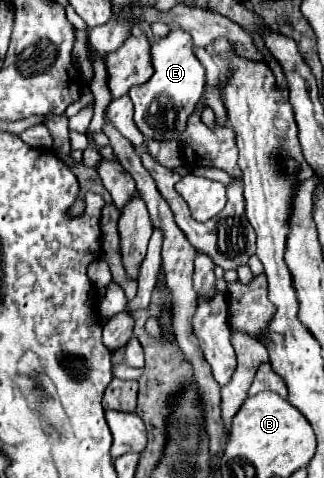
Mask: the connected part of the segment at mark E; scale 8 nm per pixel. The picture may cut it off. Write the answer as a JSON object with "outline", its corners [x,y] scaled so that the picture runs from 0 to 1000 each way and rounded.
{"outline":[[[528,63],[509,79],[466,96],[466,130],[478,155],[466,172],[404,184],[398,201],[417,218],[417,259],[460,293],[534,293],[540,276],[565,276],[583,243],[608,226],[633,188],[633,142],[590,105],[590,75],[565,63]]]}

